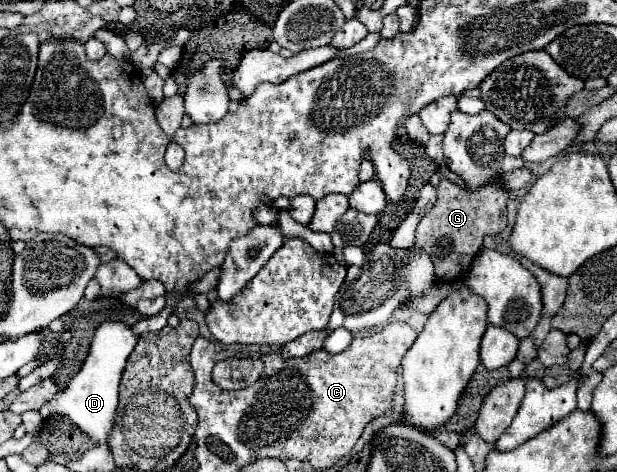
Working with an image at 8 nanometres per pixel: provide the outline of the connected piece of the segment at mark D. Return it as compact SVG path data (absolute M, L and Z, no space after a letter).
M102 323L90 343L88 357L84 359L84 365L80 371L66 383L64 389L60 389L52 399L48 399L38 413L42 419L52 415L66 415L70 417L84 433L88 433L98 443L108 443L108 437L114 427L114 415L118 407L118 383L126 365L126 359L134 351L136 335L126 323Z

